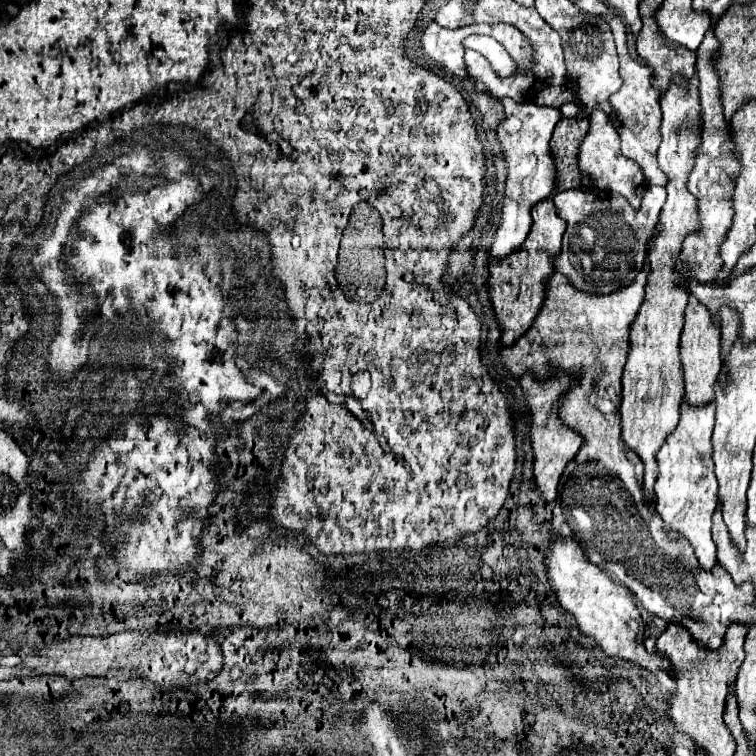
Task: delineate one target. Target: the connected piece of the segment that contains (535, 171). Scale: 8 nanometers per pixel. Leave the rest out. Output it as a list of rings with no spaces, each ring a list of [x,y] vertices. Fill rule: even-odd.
[[[504,97],[504,111],[506,117],[498,125],[498,143],[504,155],[508,175],[504,187],[504,201],[500,209],[500,223],[496,227],[496,233],[492,235],[492,245],[486,251],[490,259],[508,257],[508,253],[516,253],[516,249],[520,249],[532,225],[530,209],[554,193],[556,169],[552,165],[548,141],[556,123],[562,117],[558,109],[538,107],[534,103],[518,103],[508,97]]]

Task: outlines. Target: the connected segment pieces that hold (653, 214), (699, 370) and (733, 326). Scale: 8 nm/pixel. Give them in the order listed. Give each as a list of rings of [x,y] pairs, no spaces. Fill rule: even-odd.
[[[648,187],[640,209],[628,205],[620,195],[592,191],[592,189],[568,189],[554,195],[554,205],[558,215],[566,221],[566,233],[562,239],[562,249],[554,259],[556,271],[566,275],[572,285],[590,293],[610,293],[620,287],[630,285],[640,273],[646,257],[646,241],[652,237],[658,213],[666,201],[664,187]],[[588,221],[588,239],[576,243],[572,235],[582,223]]]
[[[690,295],[688,307],[686,307],[686,317],[684,317],[684,329],[680,337],[680,361],[682,361],[682,375],[684,375],[684,401],[688,405],[708,405],[714,401],[714,381],[718,379],[720,373],[720,329],[712,323],[712,317],[700,301]]]
[[[728,307],[720,309],[720,317],[722,317],[722,355],[726,355],[732,347],[732,343],[736,341],[738,317],[736,317],[736,311],[732,311]]]

